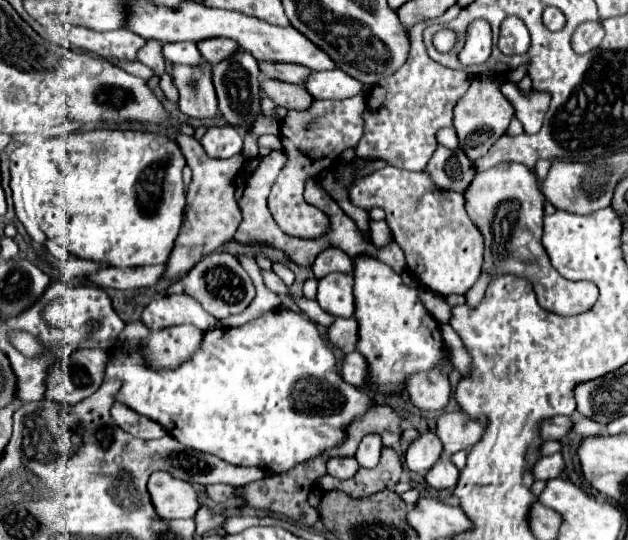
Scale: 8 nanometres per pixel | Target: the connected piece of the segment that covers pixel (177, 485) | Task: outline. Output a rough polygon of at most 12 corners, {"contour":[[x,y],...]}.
{"contour":[[154,472],[148,492],[164,520],[194,518],[194,488]]}

